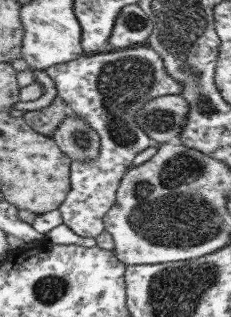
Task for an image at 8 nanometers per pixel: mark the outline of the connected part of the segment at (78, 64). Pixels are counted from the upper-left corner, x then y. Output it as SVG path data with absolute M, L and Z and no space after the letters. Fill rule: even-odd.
M146 43L122 50L109 48L98 53L88 53L72 61L51 65L46 69L46 73L54 81L57 95L65 101L68 112L85 119L87 124L98 132L101 139L97 158L71 162L70 192L59 207L59 211L62 213L62 225L68 226L80 238L96 238L105 229L104 217L116 205L116 195L122 177L133 165L136 155L151 146L151 137L148 137L142 126L135 122L138 110L155 97L181 95L183 87L164 69L163 59L159 53L156 53L156 50Z

